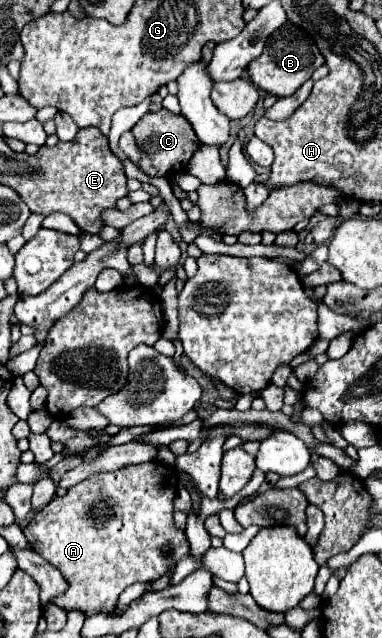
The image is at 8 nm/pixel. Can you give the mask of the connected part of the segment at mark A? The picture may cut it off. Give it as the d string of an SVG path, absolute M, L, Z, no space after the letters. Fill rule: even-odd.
M154 462L124 466L124 468L116 470L116 472L100 472L100 474L92 474L92 476L88 476L86 480L78 482L76 486L68 488L66 496L62 496L62 498L60 498L60 496L54 496L54 500L48 502L48 504L46 504L46 506L44 506L32 520L30 520L30 524L24 528L24 536L26 536L28 542L32 544L34 552L38 552L38 554L40 554L44 560L48 560L52 566L56 566L56 568L62 572L62 576L68 580L68 584L70 584L70 588L68 588L62 596L54 598L52 604L60 606L60 608L66 610L66 612L68 612L68 610L82 610L82 612L86 612L86 616L90 616L90 614L94 614L94 612L114 612L114 608L116 608L116 604L118 604L118 596L120 596L130 584L134 584L134 582L158 580L164 572L168 572L168 568L170 568L172 564L176 564L176 562L190 550L190 546L186 544L186 534L174 526L173 503L175 496L176 472L174 472L172 468L168 468L168 466L154 464ZM162 544L172 544L172 548L174 548L174 550L172 550L174 560L168 560L168 558L162 554Z

